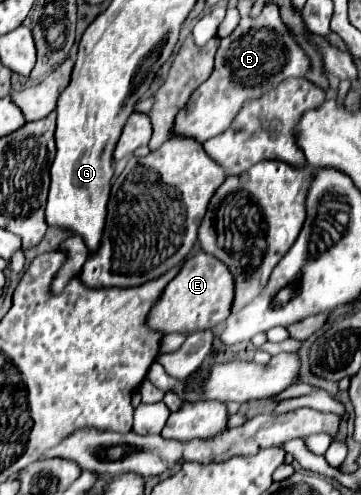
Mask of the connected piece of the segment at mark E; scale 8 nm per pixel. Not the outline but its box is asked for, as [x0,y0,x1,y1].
[147,250,233,334]

